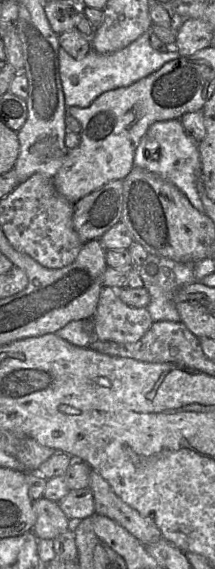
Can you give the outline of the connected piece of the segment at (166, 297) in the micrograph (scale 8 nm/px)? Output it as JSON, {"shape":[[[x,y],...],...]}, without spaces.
{"shape":[[[148,255],[144,264],[136,268],[150,295],[146,309],[153,322],[180,322],[174,297],[184,286],[194,282],[194,262],[178,262],[169,258]]]}

